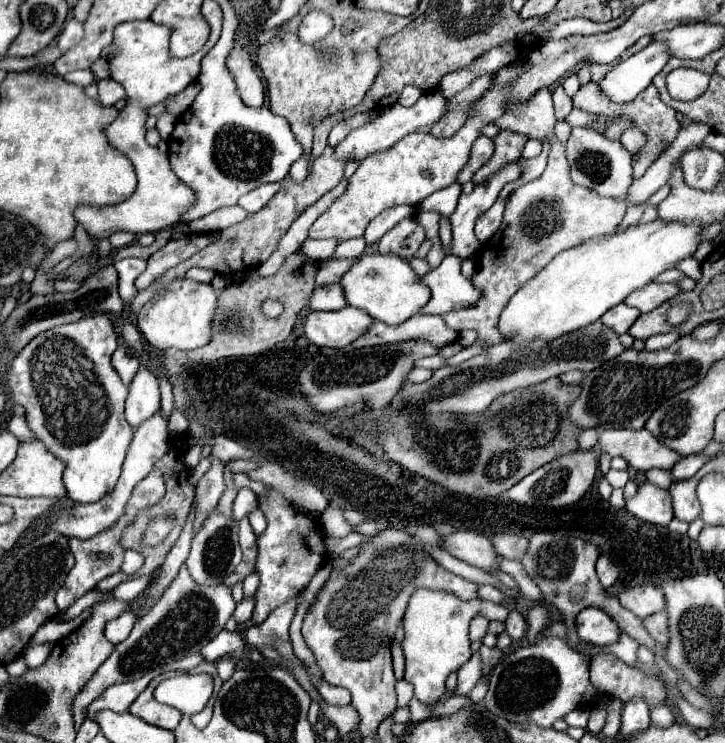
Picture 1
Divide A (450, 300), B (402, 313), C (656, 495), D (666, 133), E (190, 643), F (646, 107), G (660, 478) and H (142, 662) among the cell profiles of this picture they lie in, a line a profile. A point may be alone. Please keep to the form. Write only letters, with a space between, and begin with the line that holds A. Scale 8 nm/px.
A
B
C
D F
E H
G

